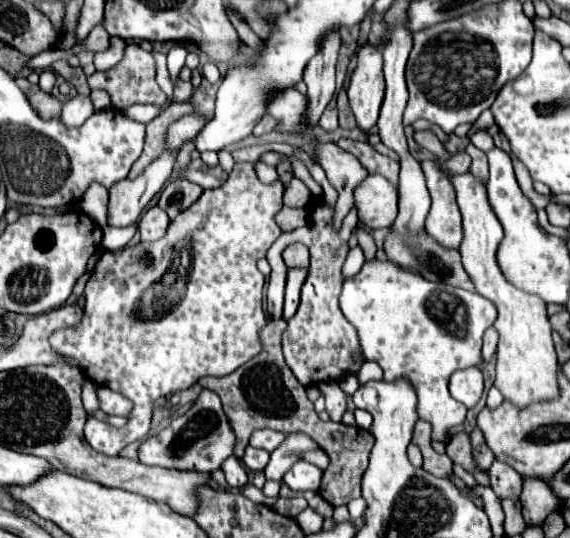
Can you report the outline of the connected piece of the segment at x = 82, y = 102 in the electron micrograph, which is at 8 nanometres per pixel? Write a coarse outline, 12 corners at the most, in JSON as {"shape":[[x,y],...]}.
{"shape":[[90,96],[66,100],[60,118],[68,126],[80,126],[94,114]]}

